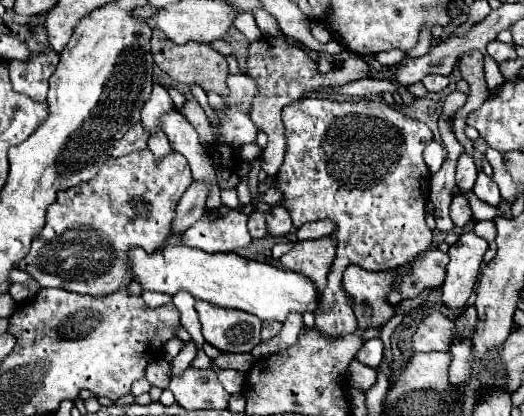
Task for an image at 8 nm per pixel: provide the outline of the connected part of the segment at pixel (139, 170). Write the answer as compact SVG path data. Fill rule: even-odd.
M148 149L130 153L126 157L108 159L94 179L58 193L58 199L48 207L44 229L34 239L30 253L26 259L22 259L18 269L30 273L40 283L40 287L58 287L80 295L106 297L118 289L124 289L132 281L126 265L126 249L140 245L146 251L154 251L166 241L178 199L186 187L190 187L190 183L190 167L186 157L180 153L172 153L160 163L156 163Z

